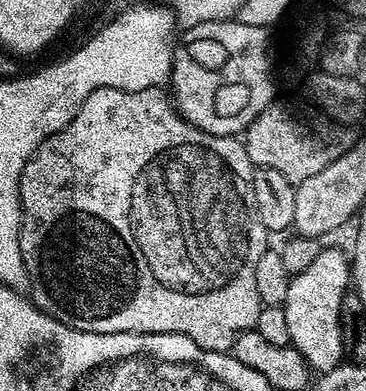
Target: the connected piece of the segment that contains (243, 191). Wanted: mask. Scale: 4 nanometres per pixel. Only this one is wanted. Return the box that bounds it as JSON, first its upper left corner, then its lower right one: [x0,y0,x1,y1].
[20,88,270,353]

